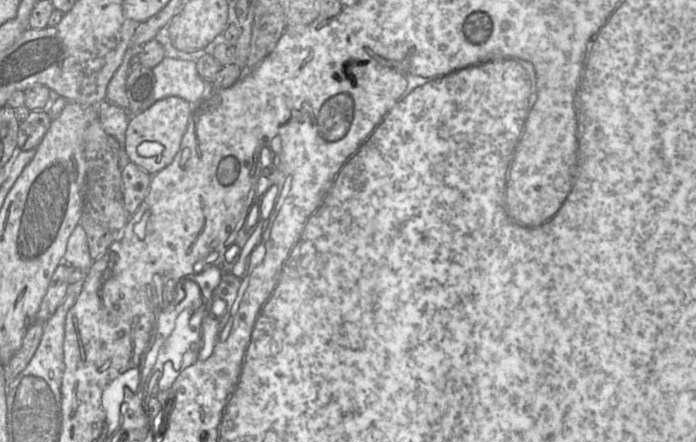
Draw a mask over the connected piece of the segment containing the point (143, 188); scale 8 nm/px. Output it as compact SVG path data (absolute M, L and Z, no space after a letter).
M132 162L122 169L121 174L124 206L126 211L133 215L149 191L152 175Z

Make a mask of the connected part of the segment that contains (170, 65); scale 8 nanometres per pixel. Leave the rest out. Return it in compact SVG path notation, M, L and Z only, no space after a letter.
M165 56L152 68L152 72L155 77L155 101L176 96L192 105L198 104L206 97L210 86L198 74L194 61Z

